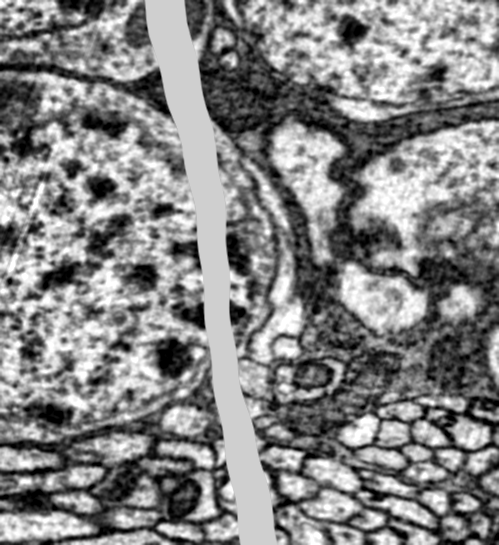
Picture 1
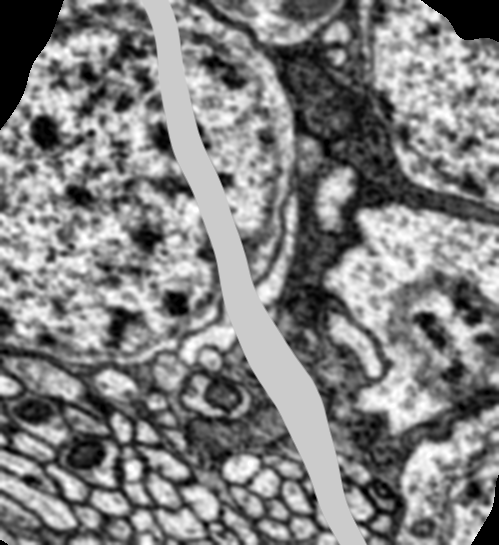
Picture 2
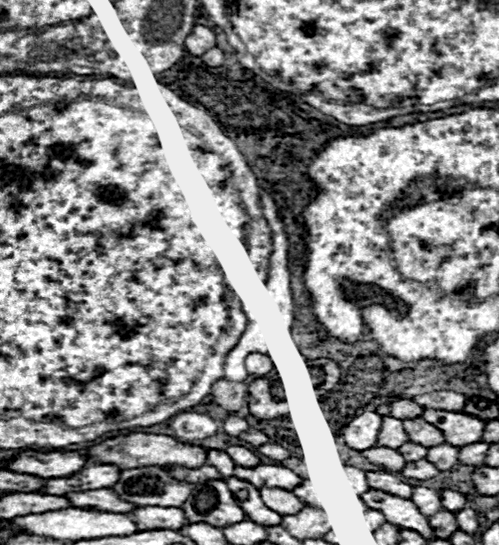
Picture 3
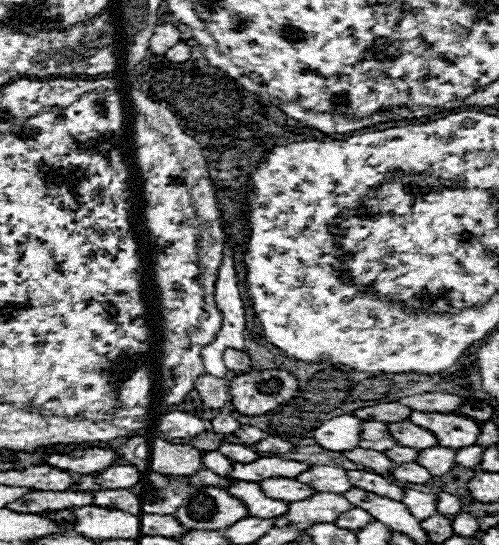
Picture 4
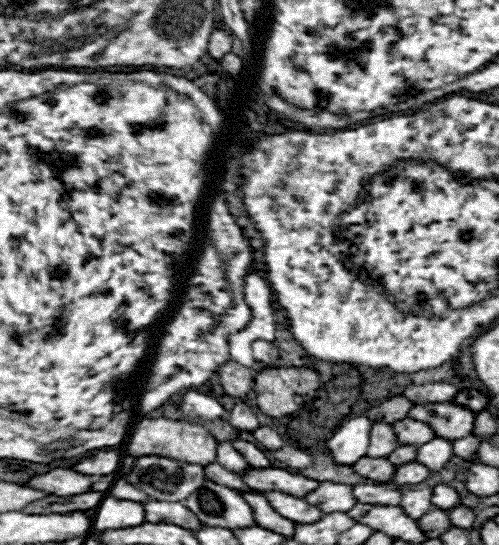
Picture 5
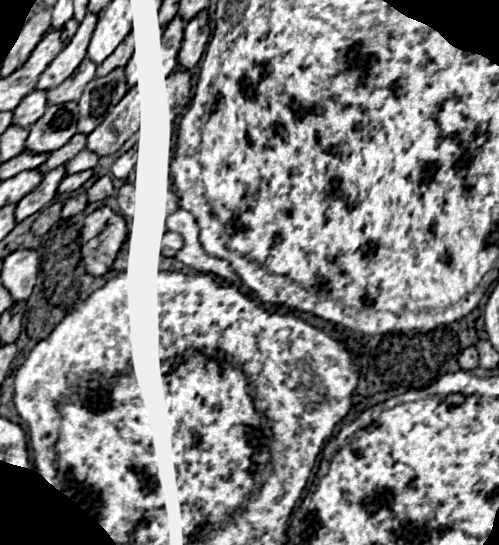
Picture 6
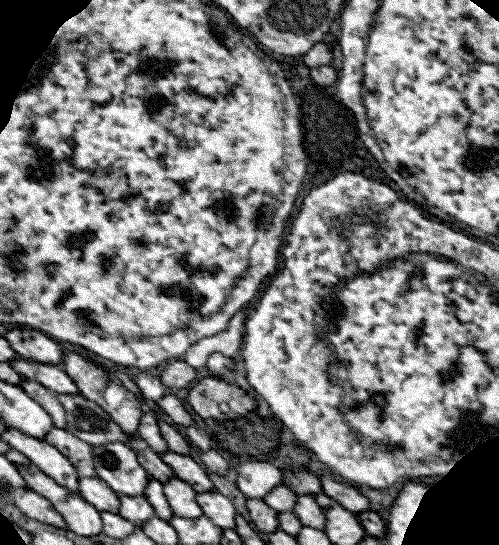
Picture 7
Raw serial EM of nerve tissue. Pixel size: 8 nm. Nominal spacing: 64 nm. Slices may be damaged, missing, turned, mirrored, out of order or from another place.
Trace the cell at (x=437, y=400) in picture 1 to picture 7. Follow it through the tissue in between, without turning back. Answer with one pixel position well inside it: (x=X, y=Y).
(x=353, y=501)

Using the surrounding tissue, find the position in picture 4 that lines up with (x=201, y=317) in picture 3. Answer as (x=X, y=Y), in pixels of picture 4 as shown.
(x=174, y=305)

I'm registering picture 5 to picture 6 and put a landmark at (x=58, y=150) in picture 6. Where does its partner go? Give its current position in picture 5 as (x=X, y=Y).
(x=244, y=493)

